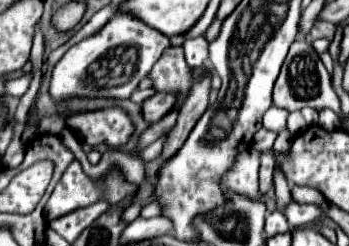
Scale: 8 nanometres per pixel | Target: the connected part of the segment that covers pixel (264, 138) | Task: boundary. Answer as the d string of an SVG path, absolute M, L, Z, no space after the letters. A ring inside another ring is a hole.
M259 129L255 135L253 135L253 149L257 151L269 151L275 143L275 137L277 133L275 131L267 131L267 129Z

